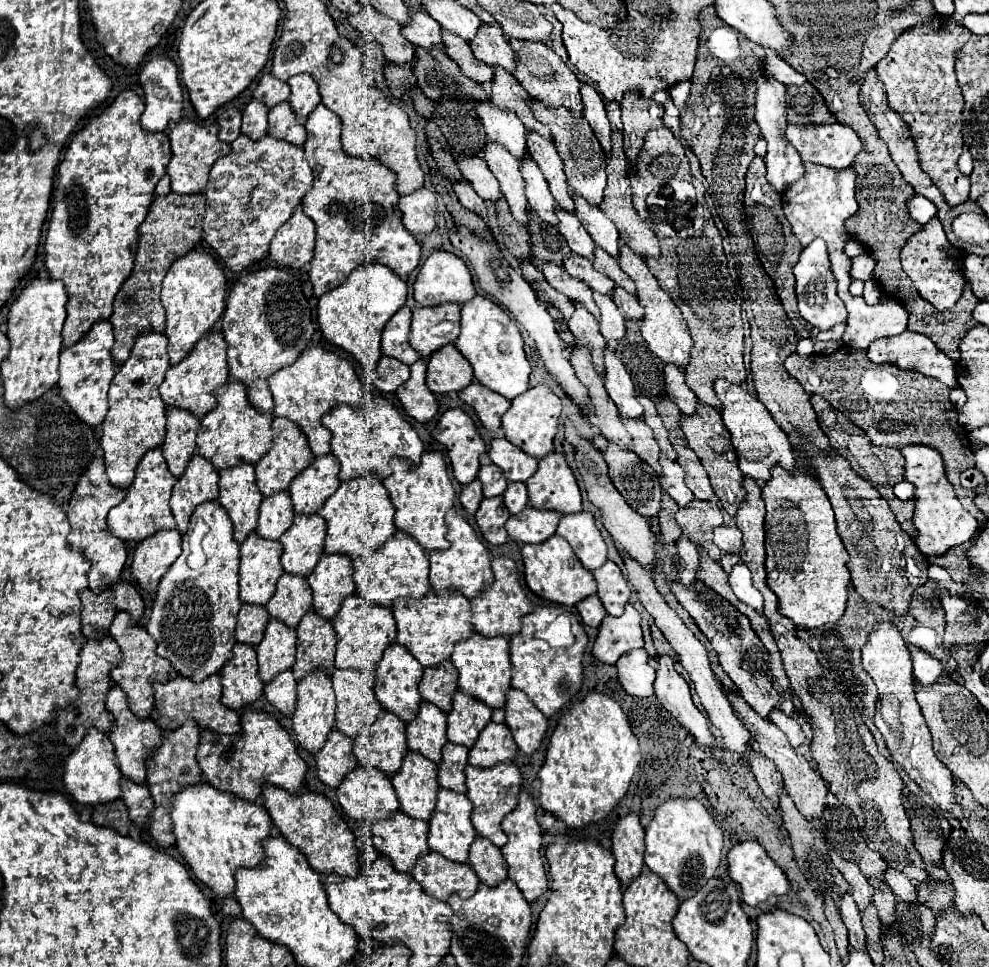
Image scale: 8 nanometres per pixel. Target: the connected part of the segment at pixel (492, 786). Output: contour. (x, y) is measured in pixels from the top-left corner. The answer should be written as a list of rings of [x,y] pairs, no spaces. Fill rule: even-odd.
[[[496,763],[494,767],[468,765],[464,773],[466,773],[466,797],[474,803],[472,825],[476,833],[490,839],[494,845],[502,847],[506,843],[506,835],[500,827],[500,821],[516,807],[518,791],[522,789],[522,777],[518,767],[512,763]]]

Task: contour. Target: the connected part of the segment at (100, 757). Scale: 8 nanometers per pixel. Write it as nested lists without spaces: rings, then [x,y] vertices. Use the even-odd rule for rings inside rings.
[[[88,727],[84,739],[74,747],[74,751],[64,761],[64,785],[68,793],[84,805],[98,805],[108,803],[120,797],[120,777],[122,771],[114,759],[114,747],[108,735],[96,727]]]

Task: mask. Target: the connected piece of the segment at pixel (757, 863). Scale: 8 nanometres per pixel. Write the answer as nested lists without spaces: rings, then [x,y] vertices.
[[[744,841],[734,845],[728,851],[728,875],[732,877],[732,881],[740,885],[742,901],[752,907],[756,907],[758,903],[764,903],[772,895],[780,897],[790,891],[790,881],[786,873],[774,863],[774,859],[766,853],[766,849],[758,841]]]

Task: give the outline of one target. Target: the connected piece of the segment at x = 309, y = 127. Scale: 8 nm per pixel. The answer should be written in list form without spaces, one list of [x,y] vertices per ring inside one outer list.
[[[322,103],[316,105],[316,109],[308,115],[304,127],[308,139],[302,149],[306,153],[308,165],[314,171],[314,185],[304,197],[306,215],[310,215],[316,223],[316,249],[310,261],[310,281],[314,285],[314,293],[320,297],[326,291],[342,285],[350,271],[364,263],[382,263],[398,275],[408,275],[420,261],[420,243],[416,237],[408,233],[400,219],[402,211],[398,209],[400,195],[396,191],[396,173],[392,173],[386,165],[382,165],[376,159],[348,155],[340,143],[340,119]]]

